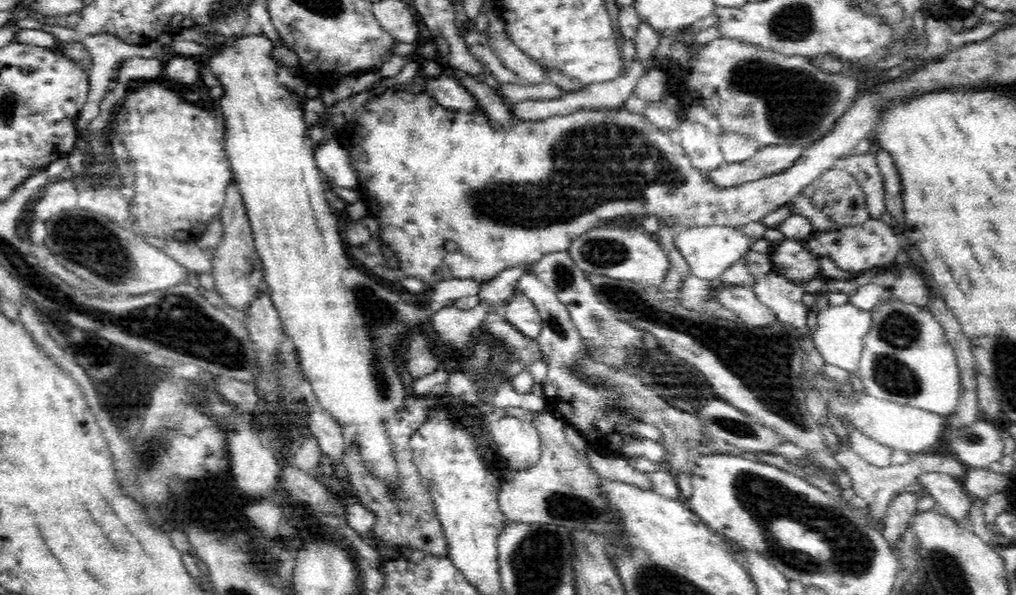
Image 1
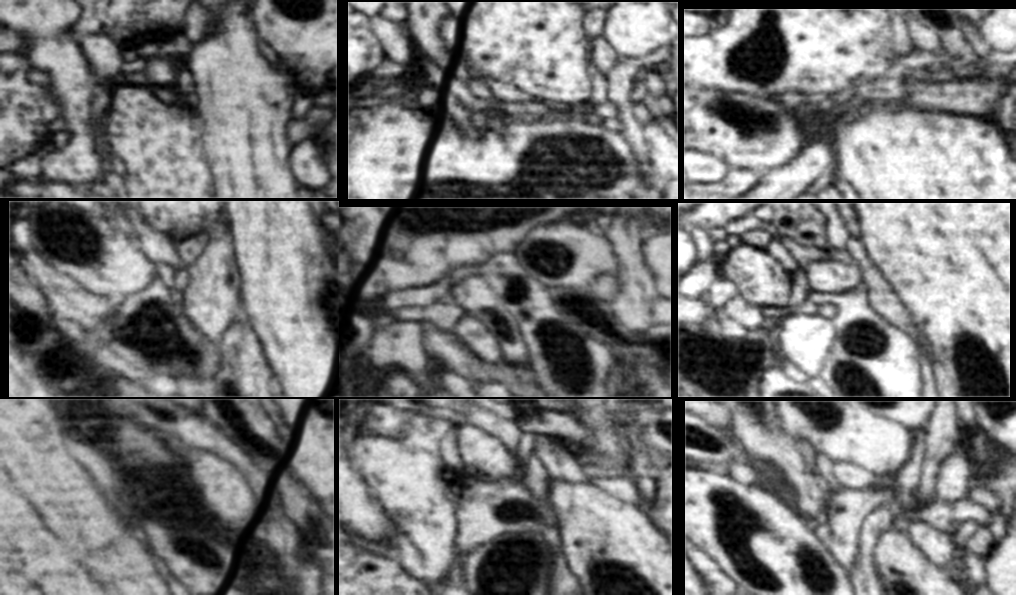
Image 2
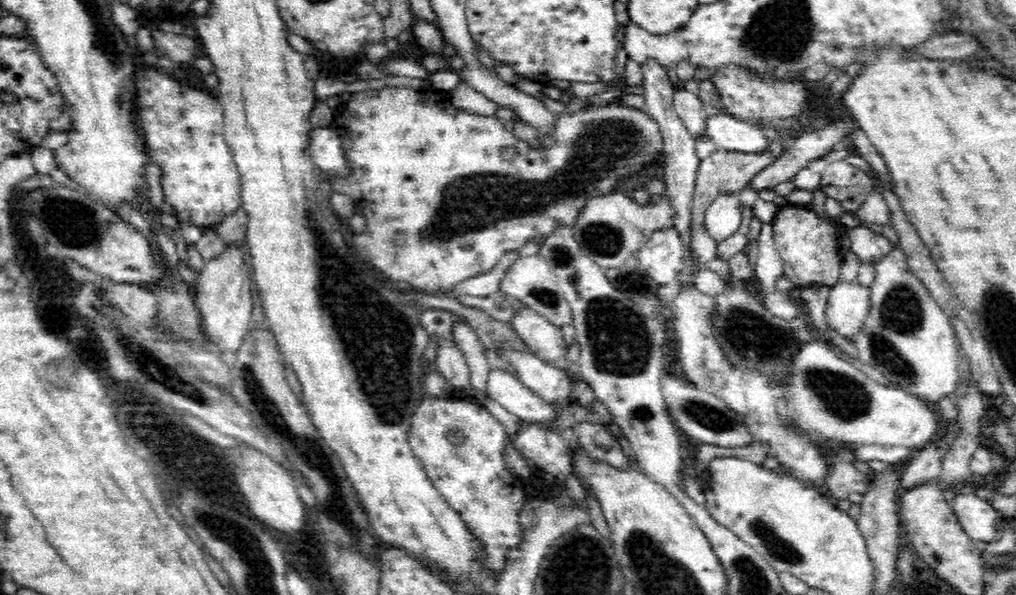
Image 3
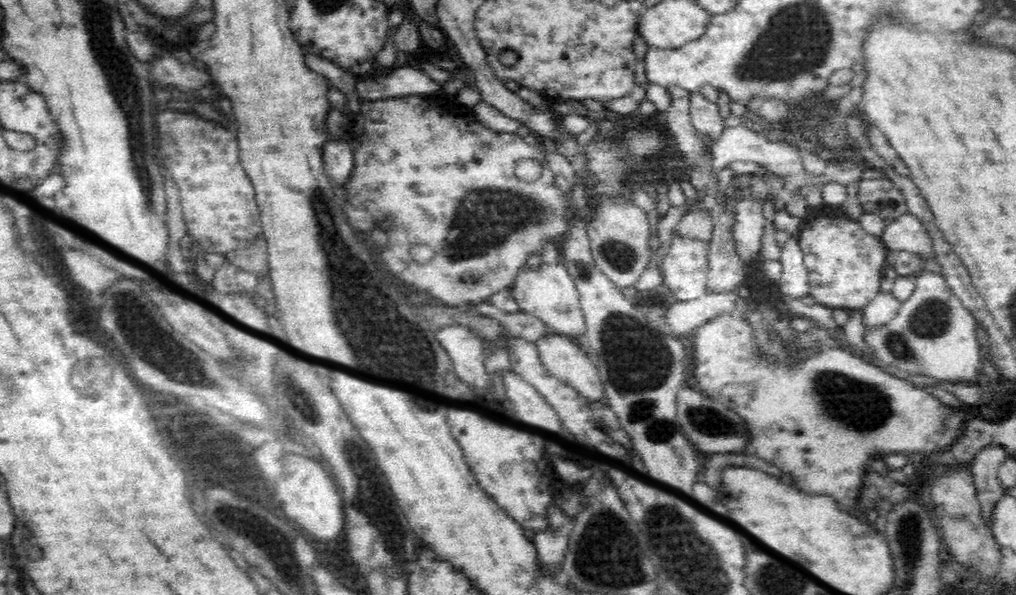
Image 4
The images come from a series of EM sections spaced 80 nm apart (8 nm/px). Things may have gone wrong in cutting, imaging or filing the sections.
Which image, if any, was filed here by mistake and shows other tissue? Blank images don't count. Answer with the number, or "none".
none

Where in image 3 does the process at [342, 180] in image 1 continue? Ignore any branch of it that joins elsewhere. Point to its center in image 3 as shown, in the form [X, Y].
[326, 149]

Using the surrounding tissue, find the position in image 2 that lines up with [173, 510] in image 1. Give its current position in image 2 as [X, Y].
[141, 519]

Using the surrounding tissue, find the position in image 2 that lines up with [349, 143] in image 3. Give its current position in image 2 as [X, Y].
[328, 150]

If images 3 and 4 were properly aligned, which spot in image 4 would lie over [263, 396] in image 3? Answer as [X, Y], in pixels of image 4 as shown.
[299, 388]

